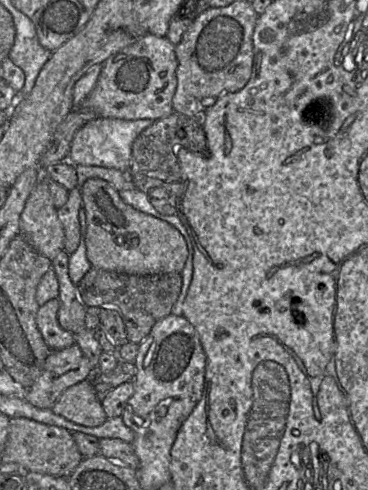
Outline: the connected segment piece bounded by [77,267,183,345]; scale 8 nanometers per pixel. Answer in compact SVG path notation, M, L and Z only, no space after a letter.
M91 267L77 288L86 307L115 308L124 321L128 341L139 345L157 321L172 313L182 283L181 273L176 272L142 276Z

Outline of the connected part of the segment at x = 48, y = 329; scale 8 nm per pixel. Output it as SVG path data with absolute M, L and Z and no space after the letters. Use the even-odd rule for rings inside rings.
M49 300L40 306L36 315L36 323L44 341L53 350L62 350L75 344L75 336L64 330L58 321L60 300Z

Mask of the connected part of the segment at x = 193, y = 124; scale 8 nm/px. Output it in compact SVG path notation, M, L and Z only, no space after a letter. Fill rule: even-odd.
M175 112L155 120L143 130L132 144L132 166L129 178L133 185L148 193L152 189L174 182L180 182L181 168L177 152L185 148L196 153L207 152L207 139L201 117L189 117Z

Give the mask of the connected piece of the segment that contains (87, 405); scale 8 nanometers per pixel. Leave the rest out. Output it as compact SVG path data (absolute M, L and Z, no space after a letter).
M90 380L68 388L52 407L53 413L86 427L99 427L107 420Z

